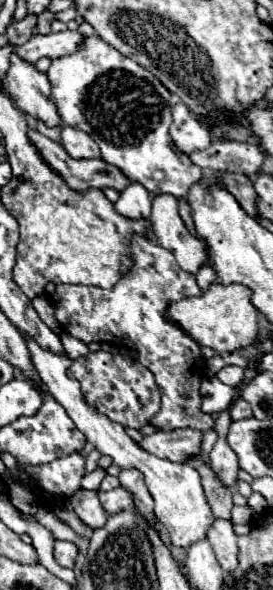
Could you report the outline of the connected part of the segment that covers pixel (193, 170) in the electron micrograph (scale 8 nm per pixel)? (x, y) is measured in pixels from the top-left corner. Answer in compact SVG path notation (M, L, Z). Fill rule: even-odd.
M98 36L84 38L80 48L70 56L52 60L46 76L52 84L60 118L68 126L90 134L102 152L102 160L120 168L132 182L142 184L148 192L184 198L190 186L202 178L202 168L178 152L168 134L172 124L172 94L156 76ZM154 170L164 172L162 182L152 178Z

